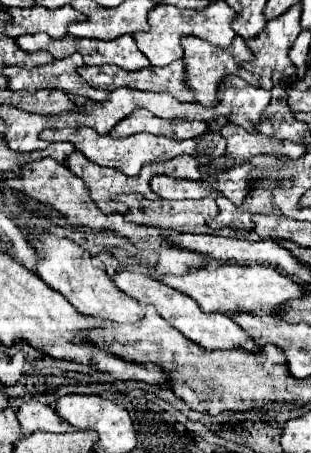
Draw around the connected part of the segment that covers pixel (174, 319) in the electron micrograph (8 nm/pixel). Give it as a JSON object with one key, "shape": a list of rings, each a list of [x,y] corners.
{"shape":[[[125,269],[125,271],[117,273],[117,277],[113,281],[123,293],[137,299],[139,303],[155,305],[155,309],[161,313],[161,317],[169,325],[179,329],[189,341],[197,343],[199,347],[205,347],[205,349],[237,349],[237,347],[241,347],[241,349],[245,349],[249,353],[259,351],[259,345],[231,317],[227,317],[223,313],[209,313],[209,315],[203,313],[201,307],[191,297],[187,297],[181,291],[175,291],[175,289],[159,283],[151,275],[139,275],[139,273],[133,273],[133,271]]]}

